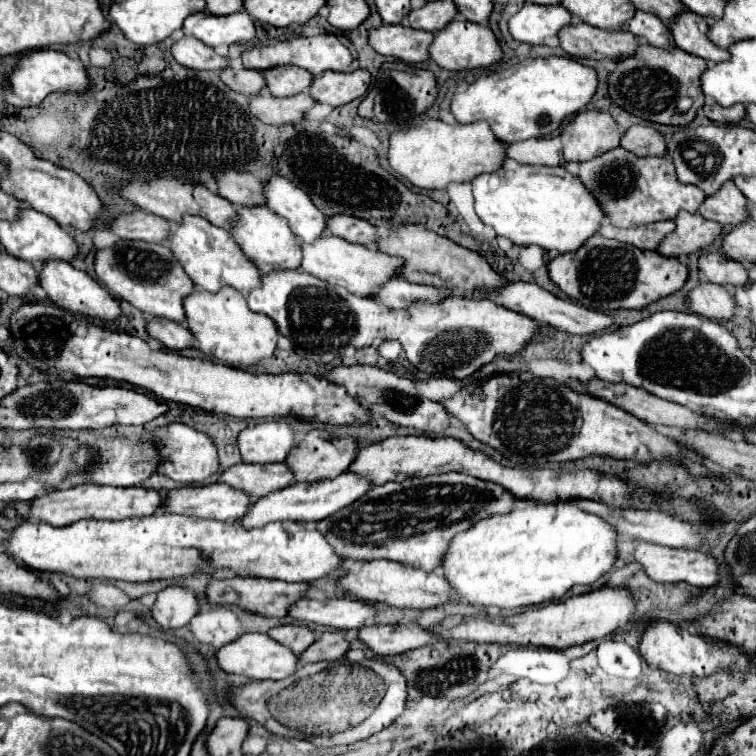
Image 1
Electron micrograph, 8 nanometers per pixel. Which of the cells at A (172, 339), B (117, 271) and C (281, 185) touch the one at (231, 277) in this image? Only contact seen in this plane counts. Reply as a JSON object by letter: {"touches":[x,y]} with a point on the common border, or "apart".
{"A":"apart","B":{"touches":[181,265]},"C":"apart"}

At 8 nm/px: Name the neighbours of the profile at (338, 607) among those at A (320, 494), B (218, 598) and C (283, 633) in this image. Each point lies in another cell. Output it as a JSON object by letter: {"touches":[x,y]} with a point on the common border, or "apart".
{"A":"apart","B":{"touches":[293,604]},"C":{"touches":[303,623]}}

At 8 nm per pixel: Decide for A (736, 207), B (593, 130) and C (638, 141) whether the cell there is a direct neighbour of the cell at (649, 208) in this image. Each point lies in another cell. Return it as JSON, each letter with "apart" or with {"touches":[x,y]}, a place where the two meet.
{"A":{"touches":[702,203]},"B":{"touches":[599,154]},"C":{"touches":[641,155]}}

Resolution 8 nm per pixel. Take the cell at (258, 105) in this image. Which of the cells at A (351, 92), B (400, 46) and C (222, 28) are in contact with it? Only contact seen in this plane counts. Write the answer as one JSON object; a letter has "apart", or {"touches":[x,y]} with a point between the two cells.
{"A":{"touches":[311,96]},"B":"apart","C":"apart"}

